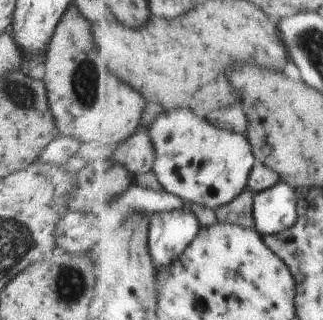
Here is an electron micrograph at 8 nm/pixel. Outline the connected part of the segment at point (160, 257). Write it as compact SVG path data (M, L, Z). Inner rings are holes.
M189 207L152 215L150 251L158 272L174 265L197 240L203 226Z

